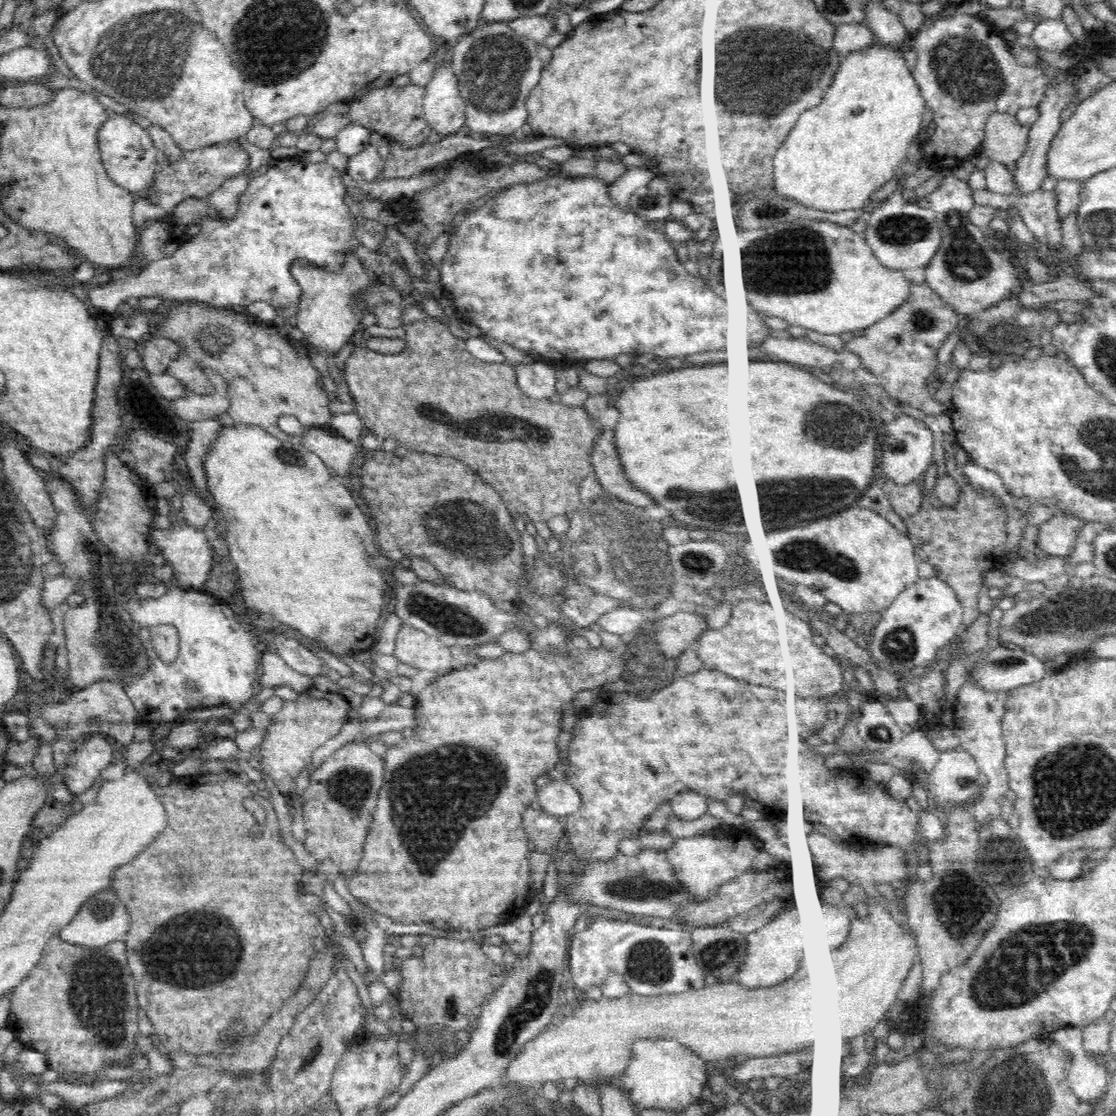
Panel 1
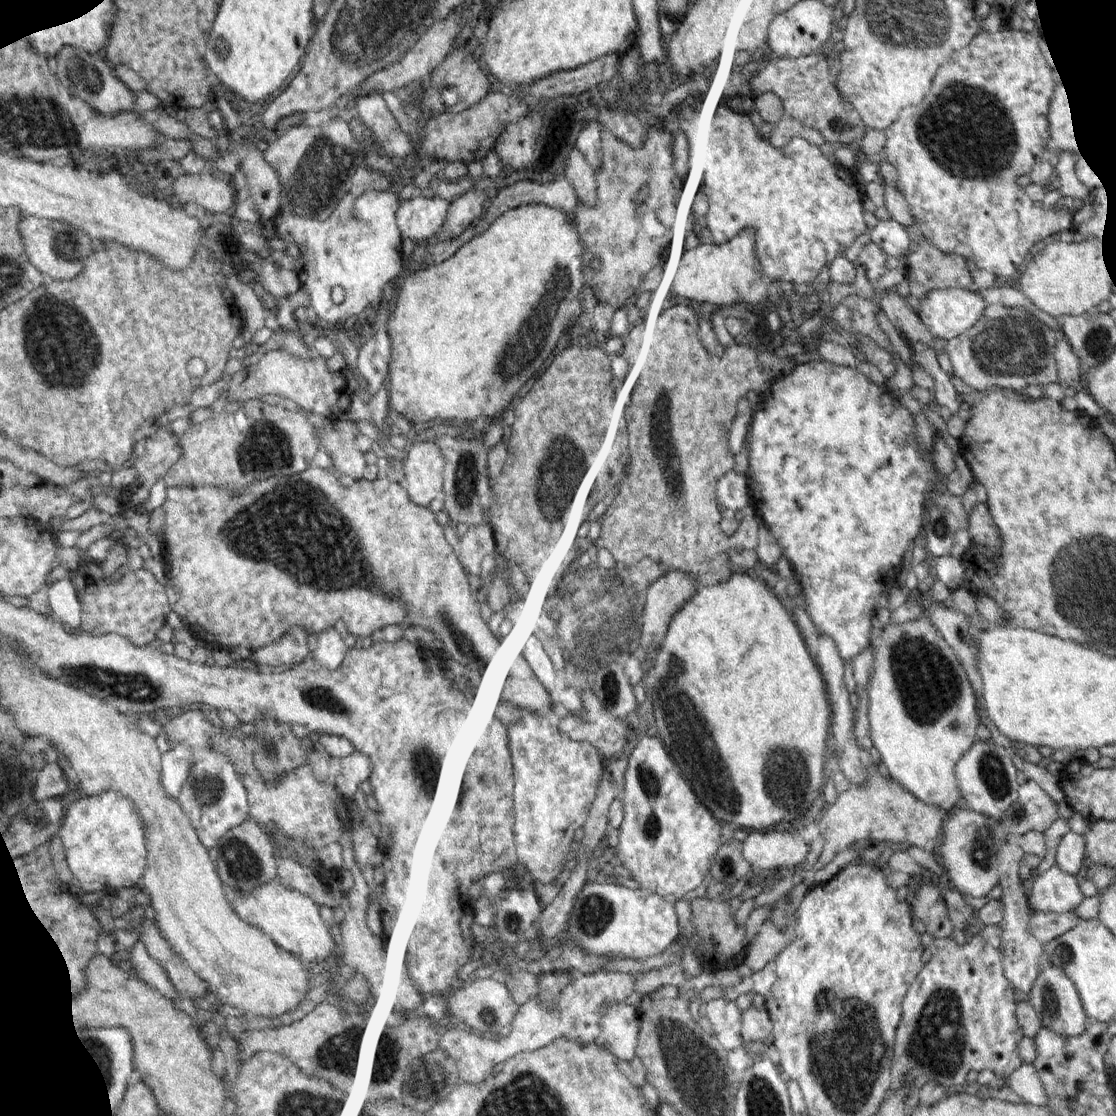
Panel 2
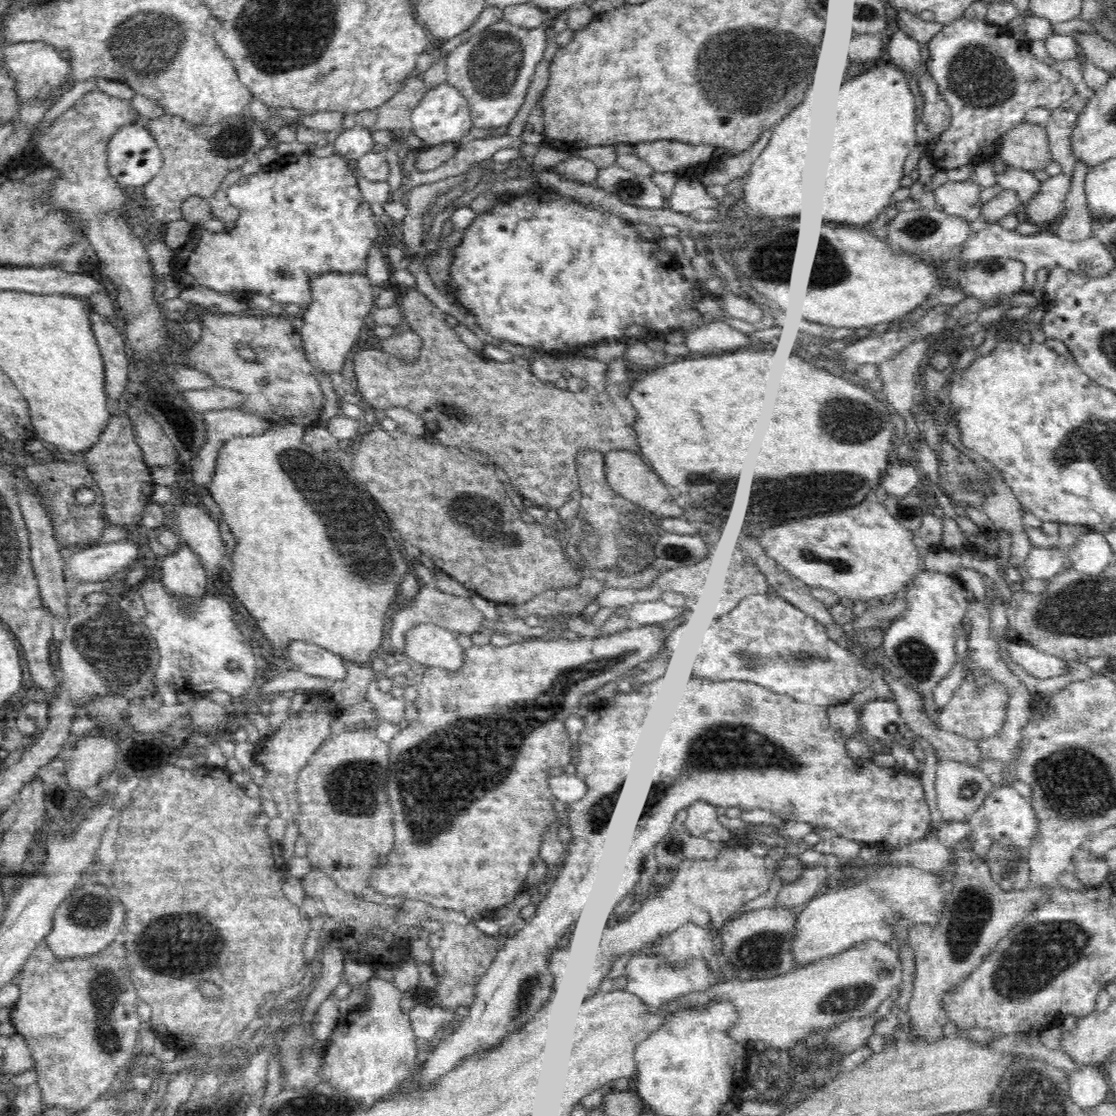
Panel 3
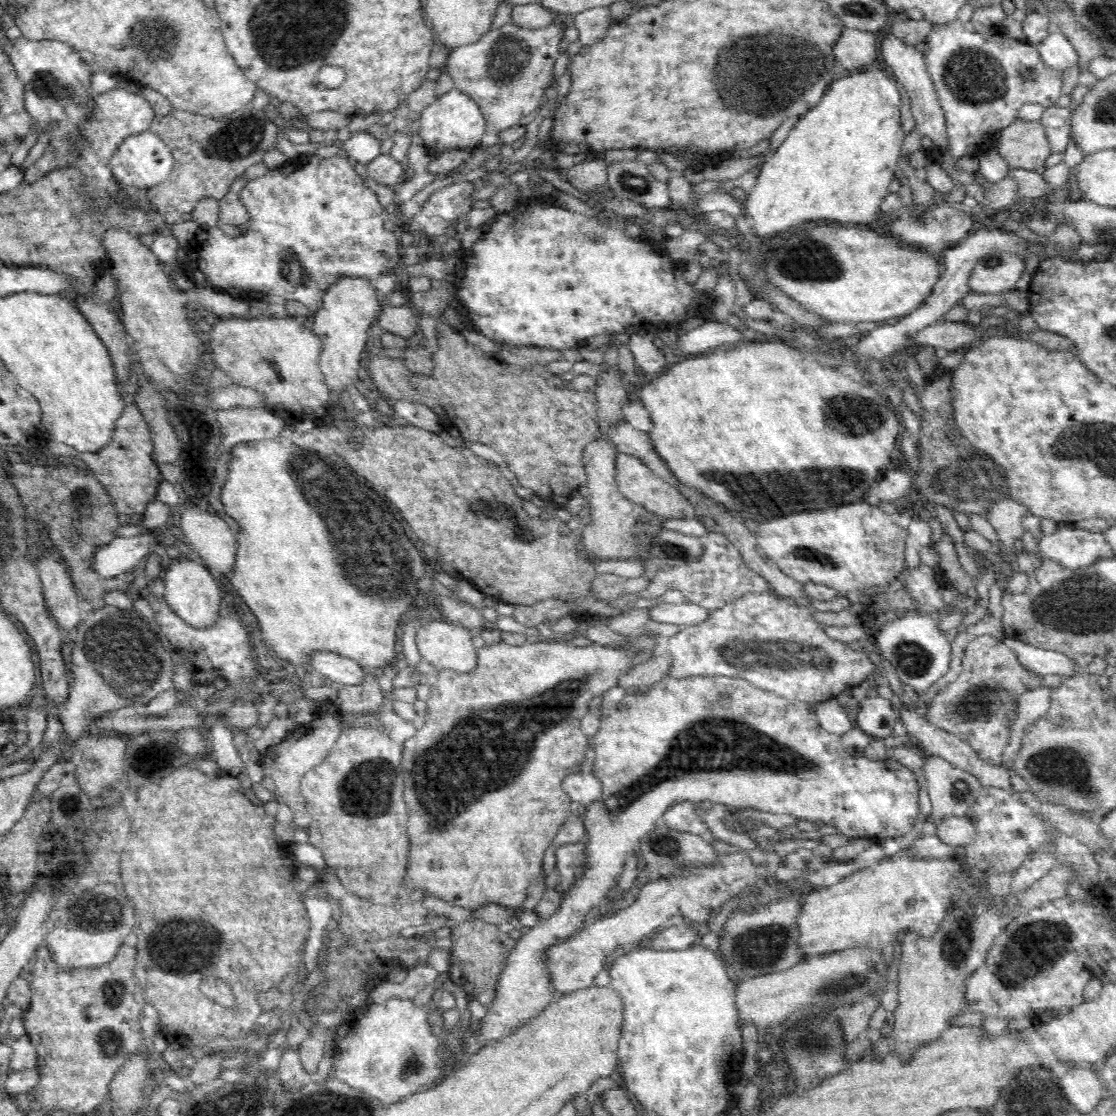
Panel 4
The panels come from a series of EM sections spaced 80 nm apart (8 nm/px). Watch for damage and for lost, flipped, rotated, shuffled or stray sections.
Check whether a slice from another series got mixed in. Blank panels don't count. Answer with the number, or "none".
none

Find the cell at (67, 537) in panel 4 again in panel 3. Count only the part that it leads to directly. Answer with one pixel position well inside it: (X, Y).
(74, 523)

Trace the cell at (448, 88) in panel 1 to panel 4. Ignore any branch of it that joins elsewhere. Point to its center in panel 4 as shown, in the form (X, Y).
(454, 121)

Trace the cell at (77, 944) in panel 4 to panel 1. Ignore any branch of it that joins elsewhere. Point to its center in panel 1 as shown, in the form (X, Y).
(104, 920)

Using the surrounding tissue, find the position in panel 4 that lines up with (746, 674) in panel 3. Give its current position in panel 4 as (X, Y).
(736, 671)

